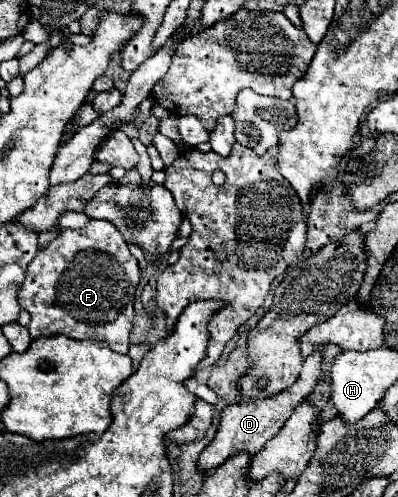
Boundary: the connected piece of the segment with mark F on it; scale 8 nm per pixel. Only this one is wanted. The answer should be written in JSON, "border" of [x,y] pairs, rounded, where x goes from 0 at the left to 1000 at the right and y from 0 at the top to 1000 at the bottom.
{"border":[[[224,441],[209,461],[153,461],[153,469],[98,501],[68,537],[68,557],[48,581],[48,614],[73,626],[73,670],[83,682],[123,674],[163,674],[178,682],[264,686],[294,710],[319,710],[334,650],[334,598],[354,561],[349,525],[319,501],[299,461],[264,441]]]}

